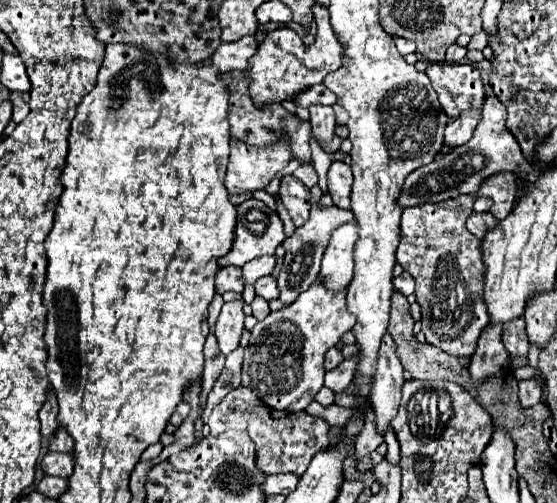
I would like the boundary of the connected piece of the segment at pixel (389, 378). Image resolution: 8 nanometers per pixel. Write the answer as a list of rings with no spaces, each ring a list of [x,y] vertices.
[[[390,333],[382,337],[382,345],[378,351],[378,365],[374,371],[374,387],[372,387],[372,407],[376,411],[376,425],[378,431],[384,433],[388,423],[396,415],[400,405],[400,389],[404,383],[402,377],[402,363],[396,355],[396,343]]]

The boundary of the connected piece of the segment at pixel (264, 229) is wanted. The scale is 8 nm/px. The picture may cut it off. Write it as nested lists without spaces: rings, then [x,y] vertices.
[[[246,201],[238,205],[238,209],[240,221],[236,225],[236,241],[232,251],[220,259],[220,267],[242,267],[260,255],[274,255],[276,247],[286,239],[278,213],[270,211],[264,203]]]

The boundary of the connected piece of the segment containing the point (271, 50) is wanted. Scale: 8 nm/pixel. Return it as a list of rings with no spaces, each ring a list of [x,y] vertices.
[[[314,5],[314,13],[318,13],[318,37],[306,49],[296,31],[268,31],[256,55],[250,59],[250,97],[258,109],[264,109],[272,103],[294,101],[296,95],[306,91],[308,87],[322,83],[330,71],[336,71],[342,65],[342,49],[332,33],[328,9],[322,5]]]

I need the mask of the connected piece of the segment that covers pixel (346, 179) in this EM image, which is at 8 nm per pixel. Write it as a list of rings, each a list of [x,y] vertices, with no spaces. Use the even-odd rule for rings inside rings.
[[[334,161],[328,169],[328,193],[330,193],[336,207],[352,209],[350,189],[352,189],[350,165],[344,165],[344,161]]]

